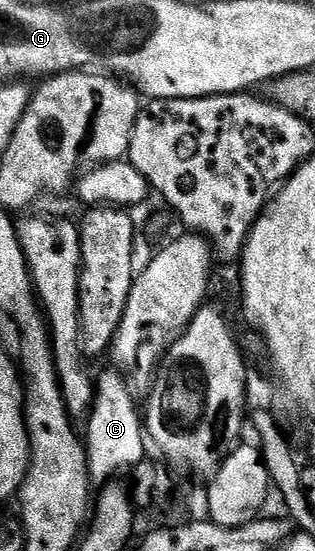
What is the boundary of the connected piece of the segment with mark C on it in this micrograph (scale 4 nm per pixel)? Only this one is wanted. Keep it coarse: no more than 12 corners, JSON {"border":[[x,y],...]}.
{"border":[[119,370],[95,380],[86,435],[88,477],[145,462],[137,396]]}

